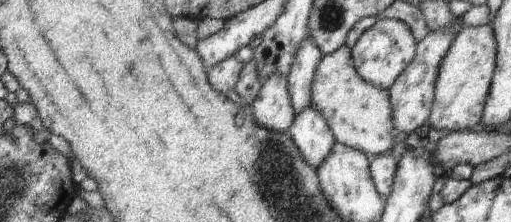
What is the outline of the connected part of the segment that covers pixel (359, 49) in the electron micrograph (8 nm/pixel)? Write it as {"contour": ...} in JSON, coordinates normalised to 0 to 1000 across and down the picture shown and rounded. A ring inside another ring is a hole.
{"contour":[[[744,81],[724,131],[718,131],[701,171],[701,185],[687,221],[687,252],[697,329],[716,369],[728,378],[734,396],[759,405],[783,347],[783,333],[800,297],[810,266],[812,212],[810,144],[787,90],[775,81]],[[740,149],[748,149],[748,167],[763,176],[763,203],[755,221],[755,239],[736,239],[736,167]]]}

